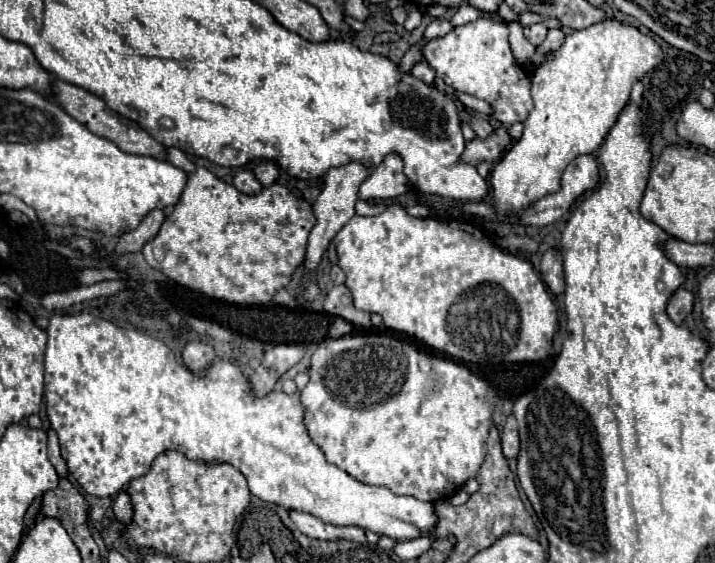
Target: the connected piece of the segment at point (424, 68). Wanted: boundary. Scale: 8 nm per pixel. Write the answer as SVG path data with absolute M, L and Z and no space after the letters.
M416 63L416 65L412 67L412 75L414 75L416 79L428 83L428 85L434 85L434 79L436 79L436 71L434 71L428 63Z

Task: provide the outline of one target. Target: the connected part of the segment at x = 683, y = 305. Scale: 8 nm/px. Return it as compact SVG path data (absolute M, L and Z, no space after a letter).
M678 289L678 291L670 297L670 301L668 301L668 305L666 305L666 313L668 313L668 317L670 317L676 325L680 325L680 323L686 319L686 315L692 311L692 305L694 305L692 293L686 291L686 289Z

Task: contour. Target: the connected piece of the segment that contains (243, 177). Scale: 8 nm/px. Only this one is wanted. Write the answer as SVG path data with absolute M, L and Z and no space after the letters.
M242 169L234 175L234 187L238 187L238 191L246 193L246 195L252 195L252 193L258 193L262 189L260 181L254 177L252 171L248 169Z

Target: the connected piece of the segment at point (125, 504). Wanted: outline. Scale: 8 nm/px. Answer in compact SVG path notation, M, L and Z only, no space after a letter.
M120 491L116 501L114 501L114 515L118 521L122 523L130 523L132 521L132 503L130 503L130 497L126 491Z

